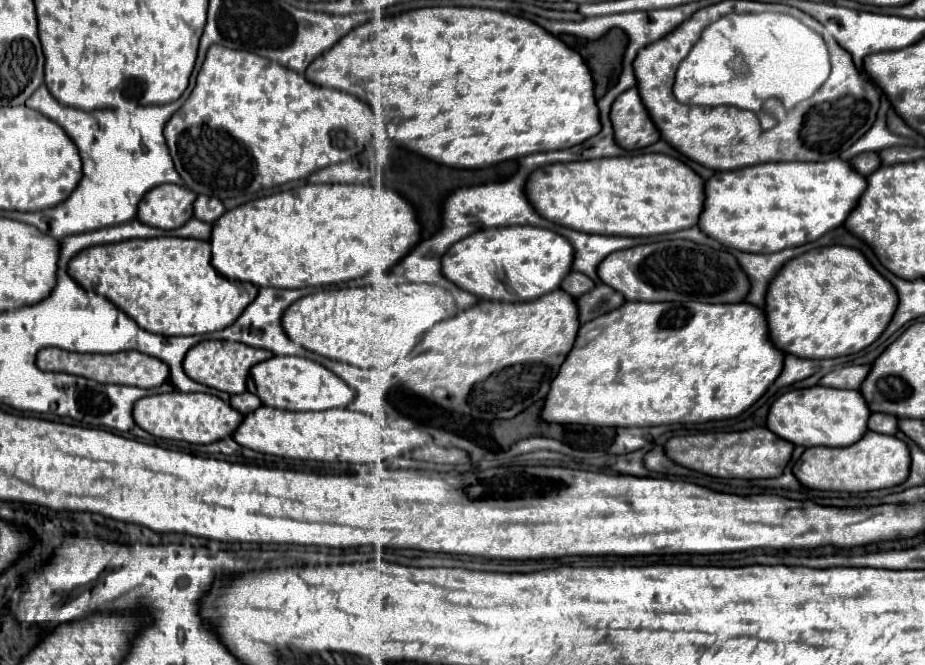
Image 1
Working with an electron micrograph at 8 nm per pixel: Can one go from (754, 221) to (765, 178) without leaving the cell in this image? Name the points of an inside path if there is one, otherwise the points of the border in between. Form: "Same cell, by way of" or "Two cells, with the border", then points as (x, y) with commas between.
Same cell, by way of (756, 190)

